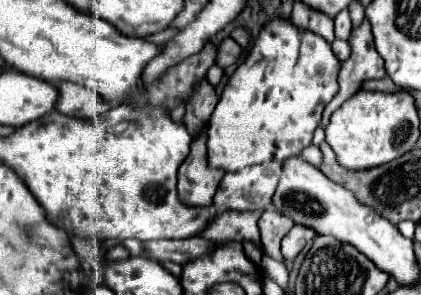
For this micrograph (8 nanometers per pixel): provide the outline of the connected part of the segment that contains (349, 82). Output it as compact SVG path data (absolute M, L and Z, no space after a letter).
M364 21L360 27L356 27L352 31L350 37L350 45L352 45L352 55L342 63L340 75L338 75L338 93L336 97L326 105L324 115L322 115L322 127L328 125L330 115L346 101L350 99L354 93L358 93L362 89L364 81L370 79L382 79L386 75L384 71L384 63L378 57L374 43L372 43L372 31L370 31L370 23Z

